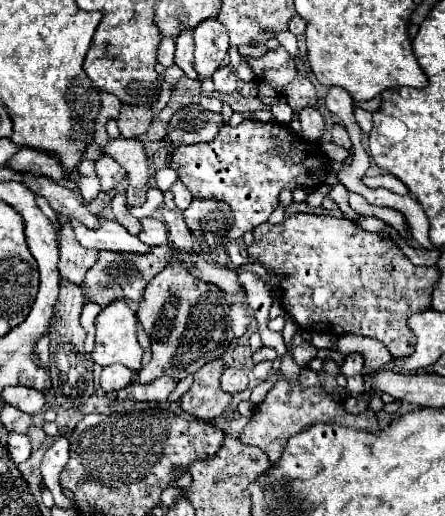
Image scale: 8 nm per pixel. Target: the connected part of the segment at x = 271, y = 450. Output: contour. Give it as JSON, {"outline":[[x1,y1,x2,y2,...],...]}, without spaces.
{"outline":[[302,370,300,382,296,386,290,386,284,376,278,378,278,382,272,386,272,390,266,394,264,402,260,402,254,410,254,416,250,422,244,426,240,434,240,442,252,444,262,448,270,460,276,460,282,454,284,442,292,436,298,434,300,430,312,426,312,424,338,424,338,426,354,426,362,430,378,430,378,422,374,414,362,412,362,414,348,414,340,402,336,402,318,382,316,372,312,370]]}

